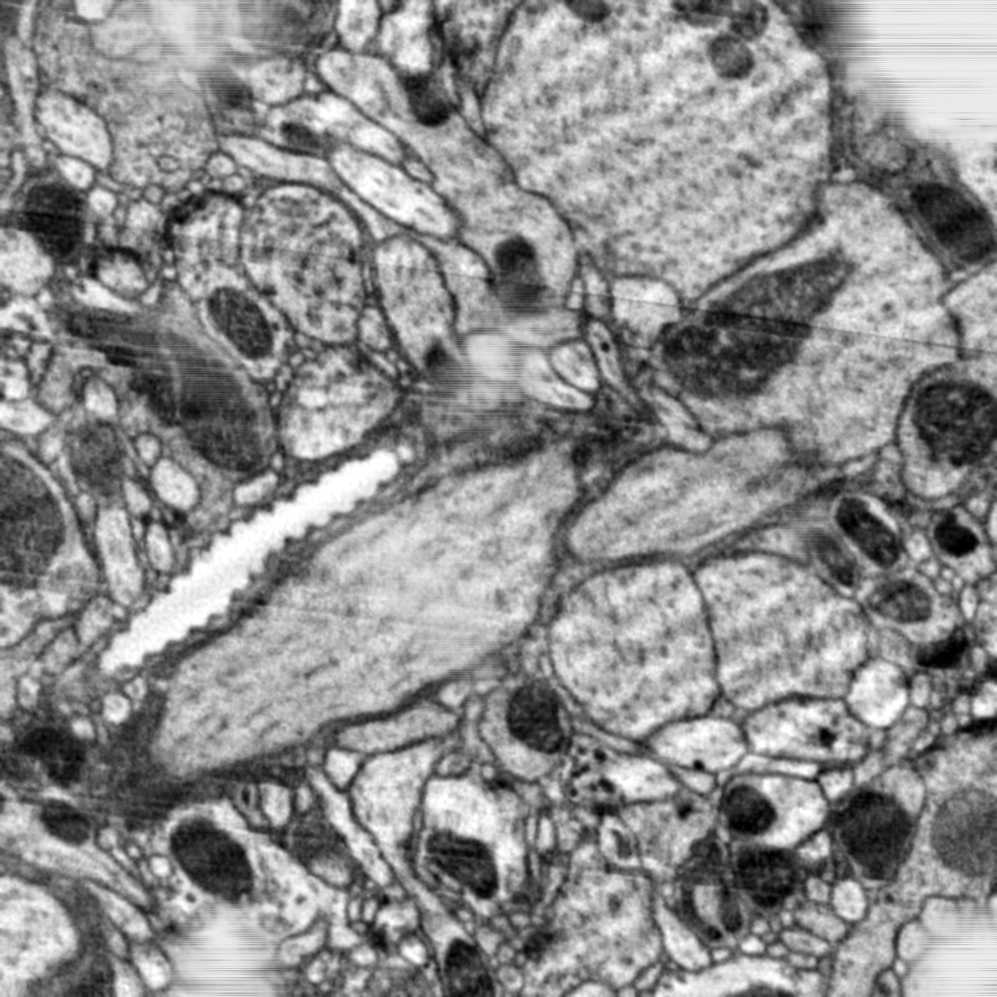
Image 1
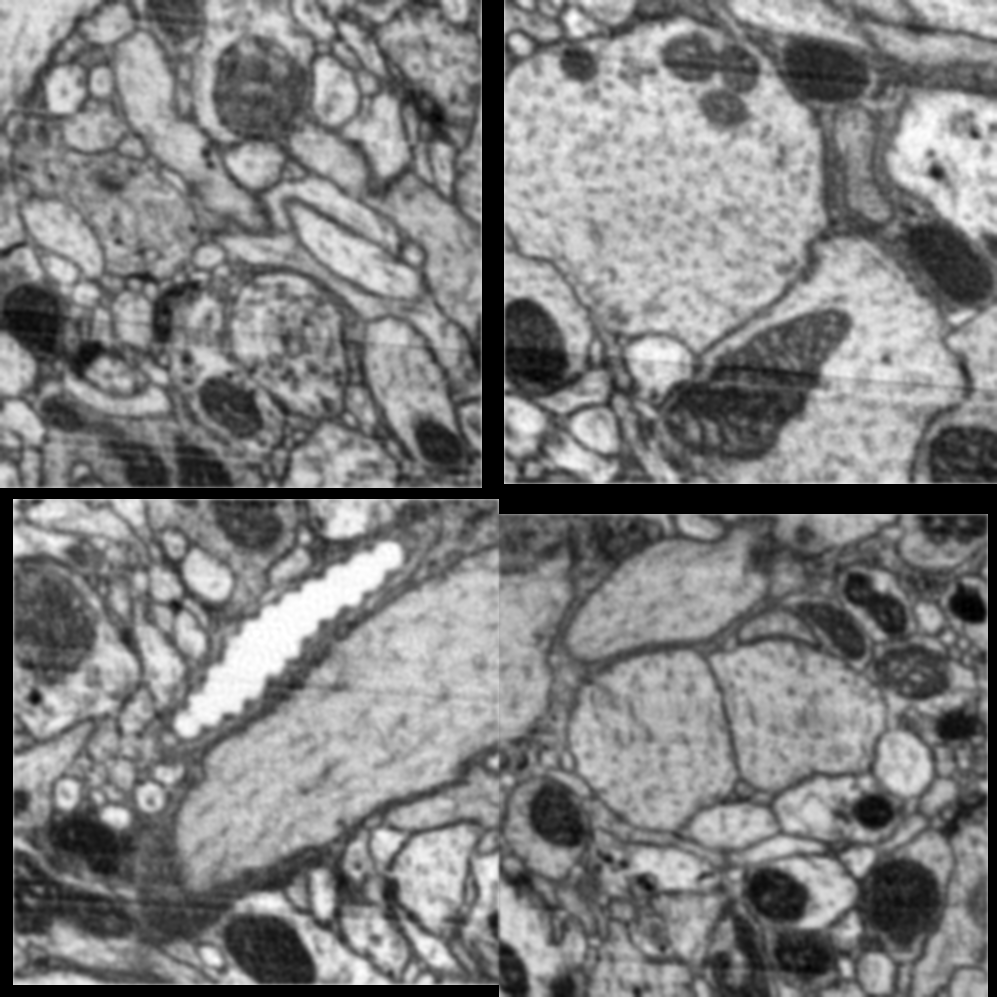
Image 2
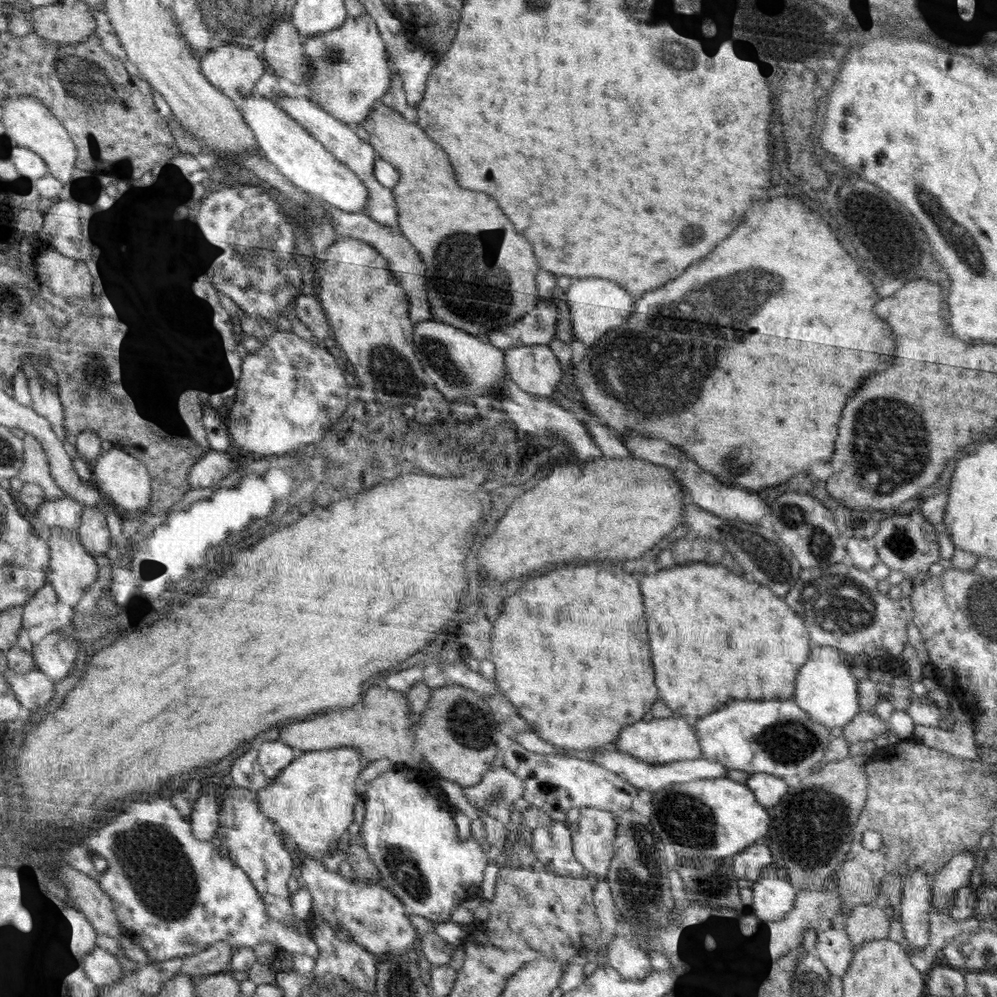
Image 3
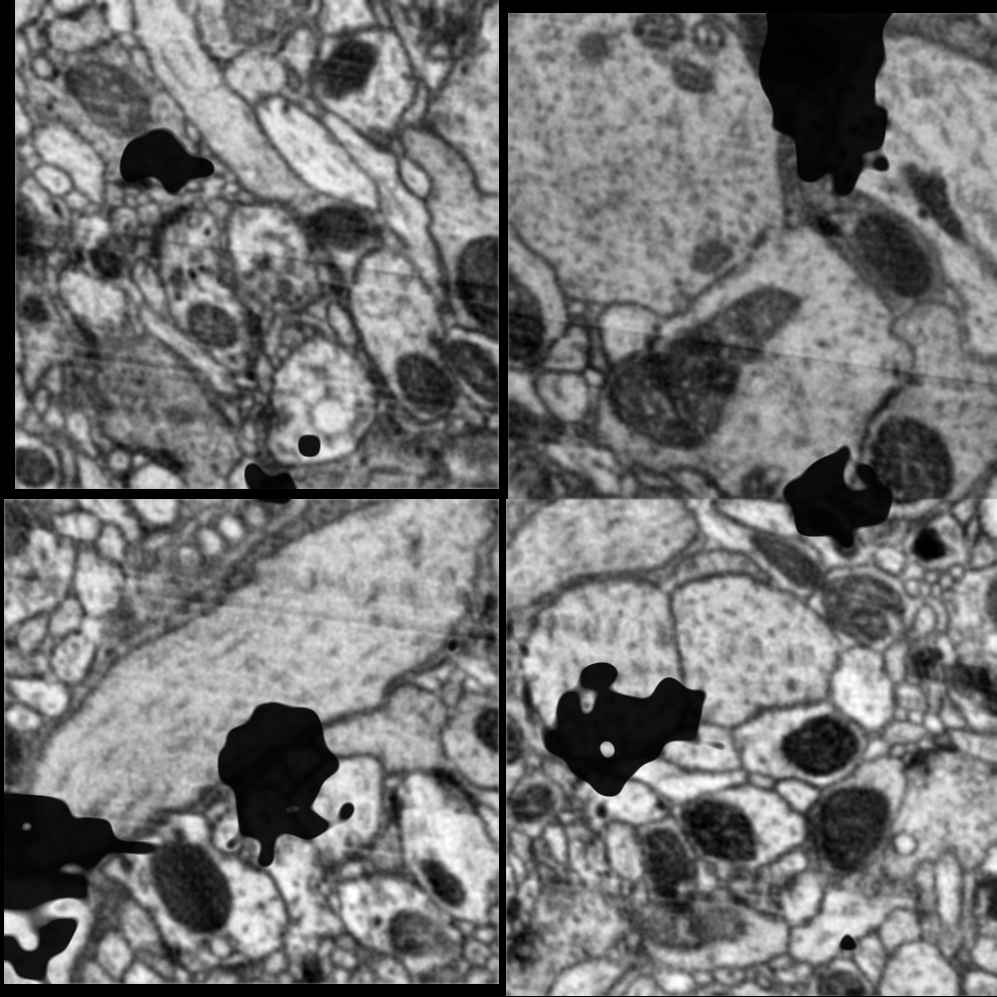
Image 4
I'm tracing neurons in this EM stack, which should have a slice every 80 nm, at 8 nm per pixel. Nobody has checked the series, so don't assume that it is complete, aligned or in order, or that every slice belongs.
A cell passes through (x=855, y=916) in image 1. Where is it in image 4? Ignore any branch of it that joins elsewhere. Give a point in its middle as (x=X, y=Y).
(x=801, y=901)

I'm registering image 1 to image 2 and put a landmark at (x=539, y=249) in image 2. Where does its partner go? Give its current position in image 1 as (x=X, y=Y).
(x=534, y=183)

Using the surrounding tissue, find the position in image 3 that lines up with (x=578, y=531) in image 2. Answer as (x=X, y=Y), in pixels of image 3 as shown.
(x=516, y=438)

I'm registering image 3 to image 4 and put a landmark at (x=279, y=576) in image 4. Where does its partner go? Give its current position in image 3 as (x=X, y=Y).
(x=256, y=570)

